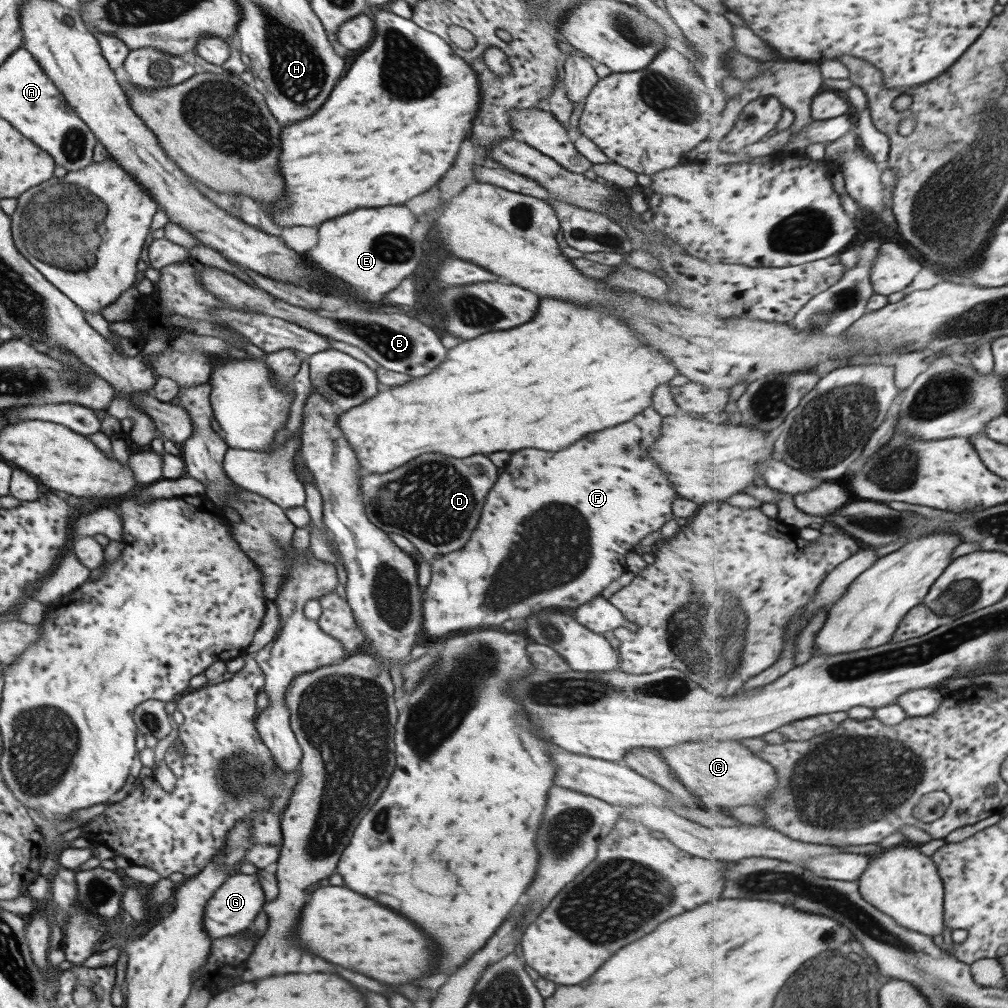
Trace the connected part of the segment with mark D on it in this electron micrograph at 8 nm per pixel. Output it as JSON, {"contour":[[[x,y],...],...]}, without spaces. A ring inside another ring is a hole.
{"contour":[[[425,452],[411,462],[405,462],[403,466],[389,470],[387,474],[368,474],[361,476],[357,480],[359,492],[361,492],[361,502],[363,502],[363,512],[378,529],[386,533],[393,532],[409,540],[422,560],[417,564],[417,585],[423,589],[428,585],[431,577],[431,562],[435,554],[447,554],[458,550],[465,545],[470,538],[473,527],[477,524],[481,514],[481,506],[484,504],[483,498],[488,494],[489,486],[497,478],[497,468],[481,454],[473,454],[469,458],[451,458],[445,454],[435,454],[435,452]]]}

